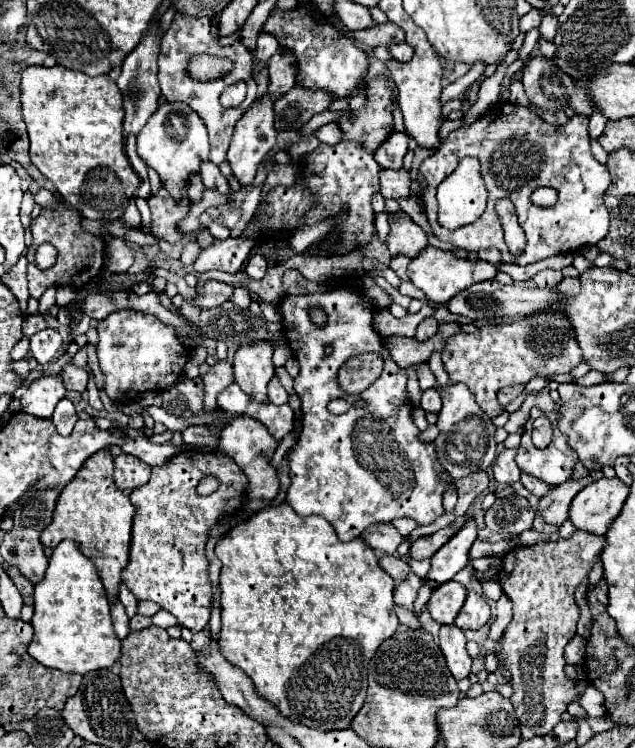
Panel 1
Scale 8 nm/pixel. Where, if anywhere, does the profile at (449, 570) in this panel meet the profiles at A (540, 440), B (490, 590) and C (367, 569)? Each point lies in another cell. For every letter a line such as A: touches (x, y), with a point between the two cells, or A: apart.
A: apart
B: apart
C: apart

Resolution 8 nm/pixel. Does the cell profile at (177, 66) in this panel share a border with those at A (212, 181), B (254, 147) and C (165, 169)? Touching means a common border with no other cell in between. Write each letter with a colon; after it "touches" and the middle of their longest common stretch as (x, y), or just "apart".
A: touches (213, 163)
B: touches (234, 127)
C: touches (202, 120)

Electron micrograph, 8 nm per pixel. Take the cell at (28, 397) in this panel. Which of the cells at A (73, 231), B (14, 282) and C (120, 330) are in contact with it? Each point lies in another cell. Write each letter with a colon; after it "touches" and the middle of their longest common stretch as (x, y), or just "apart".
A: apart
B: apart
C: apart

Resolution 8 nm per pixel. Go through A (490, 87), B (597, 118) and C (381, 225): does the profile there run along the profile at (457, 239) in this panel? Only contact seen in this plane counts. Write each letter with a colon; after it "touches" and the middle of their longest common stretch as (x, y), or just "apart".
A: touches (478, 117)
B: touches (587, 128)
C: apart

